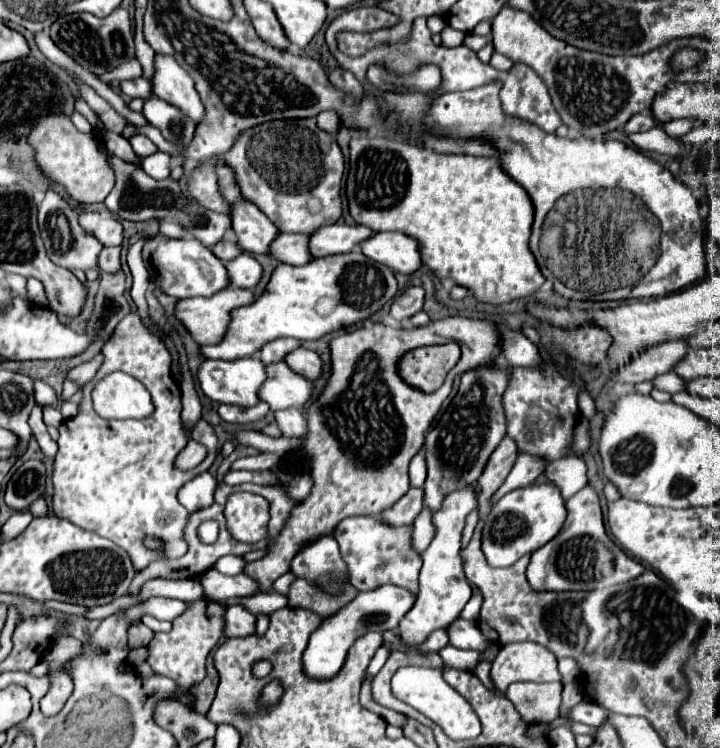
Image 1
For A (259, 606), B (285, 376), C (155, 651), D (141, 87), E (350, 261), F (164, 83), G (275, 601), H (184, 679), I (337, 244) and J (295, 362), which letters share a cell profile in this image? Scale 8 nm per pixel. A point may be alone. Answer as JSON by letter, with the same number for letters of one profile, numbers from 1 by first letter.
{"A":1,"B":2,"C":3,"D":4,"E":5,"F":6,"G":1,"H":3,"I":7,"J":8}

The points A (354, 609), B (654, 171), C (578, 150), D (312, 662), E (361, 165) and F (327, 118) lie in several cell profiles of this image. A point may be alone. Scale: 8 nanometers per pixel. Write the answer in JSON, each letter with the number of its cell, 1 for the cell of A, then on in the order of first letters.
{"A":1,"B":2,"C":2,"D":1,"E":3,"F":4}

